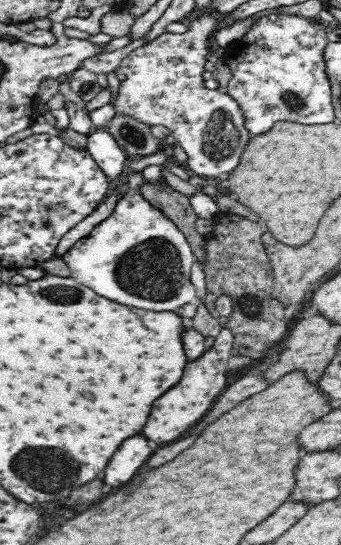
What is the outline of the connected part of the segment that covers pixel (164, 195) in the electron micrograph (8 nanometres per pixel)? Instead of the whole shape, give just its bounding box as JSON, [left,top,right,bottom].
[139,175,206,263]

